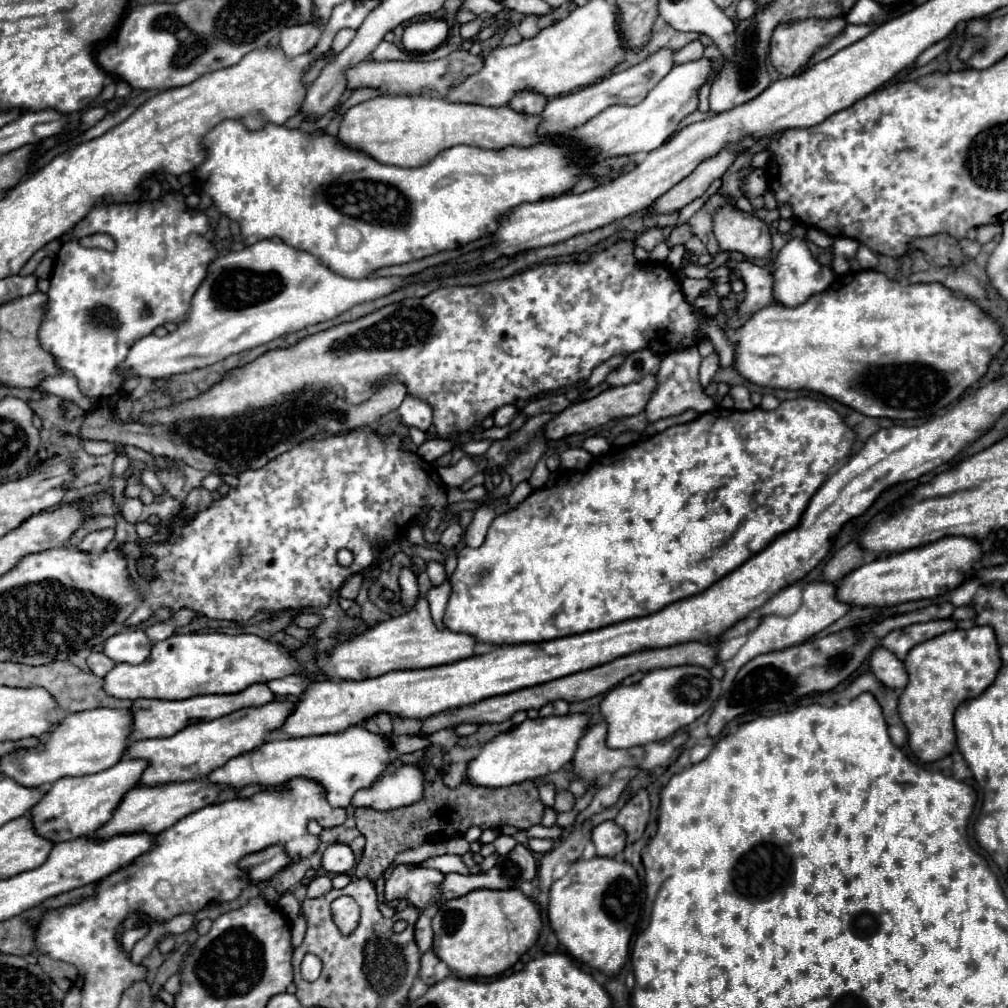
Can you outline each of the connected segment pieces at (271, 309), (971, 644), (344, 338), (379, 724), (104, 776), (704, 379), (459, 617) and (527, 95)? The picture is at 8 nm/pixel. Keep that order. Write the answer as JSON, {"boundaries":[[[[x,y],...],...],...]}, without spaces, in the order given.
{"boundaries":[[[[259,241],[243,251],[225,253],[215,259],[191,301],[189,319],[179,323],[177,331],[165,337],[147,335],[139,339],[121,363],[119,373],[125,381],[133,377],[161,379],[207,367],[229,355],[305,329],[307,325],[333,319],[353,305],[389,295],[405,283],[431,277],[433,273],[435,269],[425,269],[415,277],[347,279],[331,273],[325,265],[319,265],[307,251],[285,243]]],[[[987,625],[971,627],[967,631],[963,631],[963,629],[947,631],[939,637],[933,637],[925,643],[915,645],[915,649],[911,649],[911,653],[907,655],[907,659],[903,663],[905,663],[909,681],[899,697],[897,709],[899,709],[901,721],[905,723],[907,733],[909,733],[909,747],[915,753],[915,757],[919,757],[925,763],[943,759],[955,749],[955,727],[953,727],[955,709],[963,701],[979,697],[997,677],[997,671],[1001,667],[1001,657],[999,657],[999,643],[995,641],[995,633]]],[[[619,241],[617,245],[613,245],[611,249],[607,251],[601,251],[601,253],[595,253],[591,257],[589,263],[551,263],[551,265],[539,265],[535,269],[529,269],[529,271],[523,271],[523,273],[517,273],[513,277],[507,277],[507,279],[499,279],[499,281],[489,281],[489,283],[481,283],[481,285],[465,285],[465,287],[445,287],[445,289],[437,289],[433,293],[429,293],[427,297],[423,299],[405,299],[401,303],[393,303],[393,305],[387,305],[371,315],[365,315],[357,321],[351,321],[351,323],[341,323],[341,325],[335,325],[327,331],[321,331],[321,333],[315,333],[311,337],[305,337],[303,341],[299,341],[295,347],[287,347],[287,349],[275,349],[275,351],[267,351],[265,355],[261,355],[259,359],[255,359],[253,363],[245,365],[245,367],[239,367],[239,369],[233,369],[229,371],[217,385],[213,385],[207,393],[199,395],[197,399],[191,399],[191,401],[185,401],[181,405],[173,405],[169,409],[157,409],[157,411],[149,411],[145,413],[141,419],[143,423],[149,423],[149,425],[155,425],[155,423],[161,423],[161,425],[173,425],[177,421],[185,421],[189,417],[235,417],[239,413],[243,413],[245,409],[247,411],[255,411],[255,409],[265,409],[273,403],[279,403],[283,401],[283,397],[287,397],[289,393],[293,391],[303,391],[303,389],[319,389],[319,387],[325,387],[325,389],[335,389],[335,393],[347,397],[347,401],[365,401],[373,391],[375,391],[375,381],[379,379],[397,379],[397,381],[403,381],[407,385],[407,389],[411,389],[409,395],[415,395],[419,399],[427,399],[431,401],[433,409],[435,409],[435,421],[433,425],[437,427],[437,433],[439,437],[449,437],[453,433],[461,433],[461,431],[467,431],[473,423],[479,423],[483,421],[487,415],[493,415],[495,409],[507,405],[507,403],[515,403],[517,399],[529,399],[537,393],[543,393],[543,391],[553,391],[553,389],[559,389],[559,387],[565,387],[565,385],[571,385],[571,383],[577,383],[581,379],[587,379],[591,375],[591,371],[595,367],[599,367],[601,363],[609,361],[613,355],[617,353],[633,353],[633,351],[641,351],[641,349],[649,349],[651,353],[655,355],[663,355],[663,353],[671,353],[679,347],[689,347],[689,345],[695,345],[695,339],[693,339],[693,331],[697,327],[697,315],[693,311],[693,305],[685,301],[683,293],[681,293],[681,285],[675,277],[675,273],[665,265],[665,263],[645,263],[645,265],[639,265],[635,263],[635,257],[633,257],[633,245],[627,243],[627,241]]],[[[377,713],[377,715],[369,717],[369,719],[365,719],[363,727],[371,729],[373,733],[387,733],[387,735],[391,735],[391,719],[389,719],[387,713]]],[[[123,757],[119,765],[105,769],[103,773],[95,773],[87,777],[63,777],[55,781],[47,789],[43,801],[39,801],[39,805],[35,805],[29,811],[37,833],[55,843],[71,841],[75,837],[81,837],[83,833],[95,833],[113,817],[123,797],[141,783],[141,775],[147,767],[149,767],[149,761],[145,759]]],[[[713,351],[709,357],[703,359],[703,365],[701,365],[701,371],[699,371],[699,377],[701,377],[701,383],[703,387],[711,381],[711,377],[719,371],[719,355],[717,351]]],[[[799,397],[799,399],[783,401],[773,411],[765,411],[761,407],[755,407],[751,411],[735,411],[735,409],[715,407],[713,411],[699,415],[691,423],[669,427],[669,429],[645,439],[643,443],[637,441],[633,445],[621,447],[617,453],[609,451],[607,455],[593,459],[593,463],[589,465],[589,469],[585,473],[569,475],[567,471],[563,471],[555,489],[537,489],[517,509],[495,517],[487,531],[487,539],[479,549],[465,547],[459,551],[457,571],[451,577],[453,593],[447,603],[447,611],[445,611],[445,619],[443,619],[445,627],[451,631],[457,631],[457,633],[469,633],[469,635],[477,637],[477,641],[483,641],[483,643],[499,643],[501,645],[501,643],[551,641],[557,637],[595,631],[595,629],[601,629],[601,627],[607,627],[613,623],[621,623],[627,619],[645,617],[645,615],[661,611],[663,607],[667,607],[675,601],[699,595],[707,587],[711,587],[715,581],[723,579],[727,573],[731,573],[739,565],[743,565],[755,553],[763,551],[777,535],[787,533],[799,525],[801,515],[805,513],[811,497],[817,493],[817,489],[829,477],[831,469],[849,457],[855,437],[857,437],[855,431],[827,403],[823,403],[819,399],[811,399],[811,397]]],[[[529,89],[515,93],[515,97],[509,101],[511,109],[515,109],[519,113],[531,113],[531,115],[543,113],[545,105],[547,105],[547,97],[537,91],[529,91]]]]}

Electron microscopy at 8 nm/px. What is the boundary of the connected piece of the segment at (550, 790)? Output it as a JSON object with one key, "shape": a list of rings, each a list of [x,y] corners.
{"shape":[[[541,783],[539,785],[539,795],[541,795],[541,801],[551,807],[553,801],[555,801],[555,785],[553,783]]]}

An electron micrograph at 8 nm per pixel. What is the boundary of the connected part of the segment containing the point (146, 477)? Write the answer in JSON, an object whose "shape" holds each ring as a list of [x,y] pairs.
{"shape":[[[146,469],[142,471],[141,476],[145,485],[149,489],[151,489],[151,491],[154,493],[155,496],[159,496],[161,495],[161,493],[163,493],[164,487],[162,483],[159,481],[156,472]]]}

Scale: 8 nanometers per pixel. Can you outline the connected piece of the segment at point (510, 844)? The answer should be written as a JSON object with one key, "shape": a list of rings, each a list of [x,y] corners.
{"shape":[[[499,835],[492,843],[499,855],[507,855],[515,845],[517,845],[515,839],[508,835]]]}

